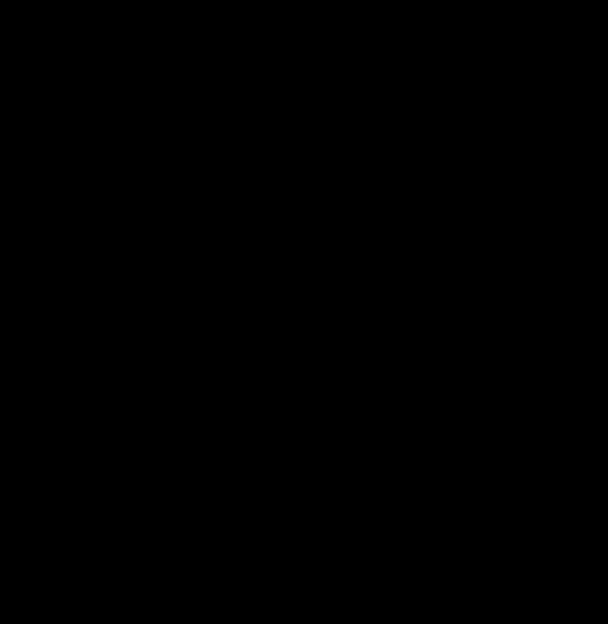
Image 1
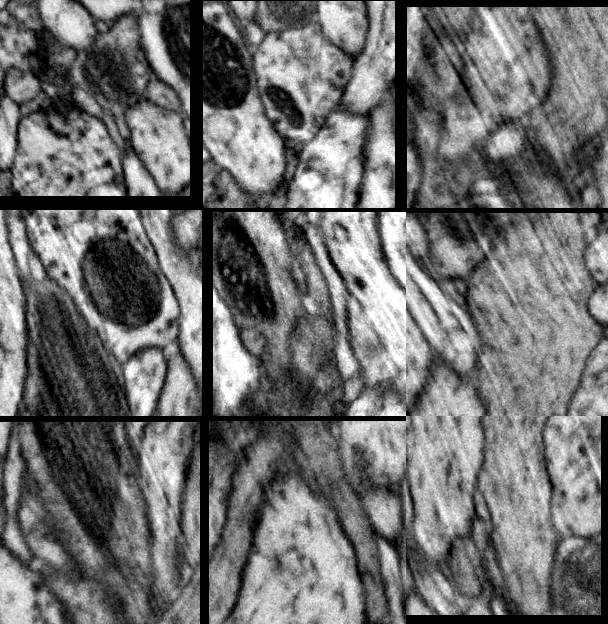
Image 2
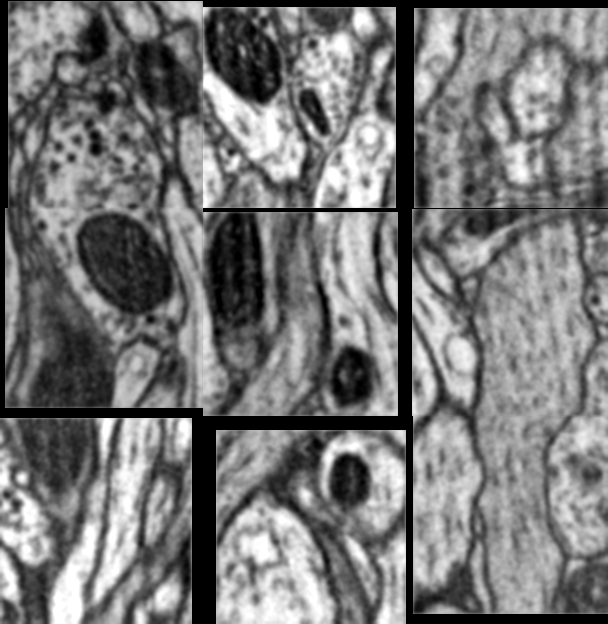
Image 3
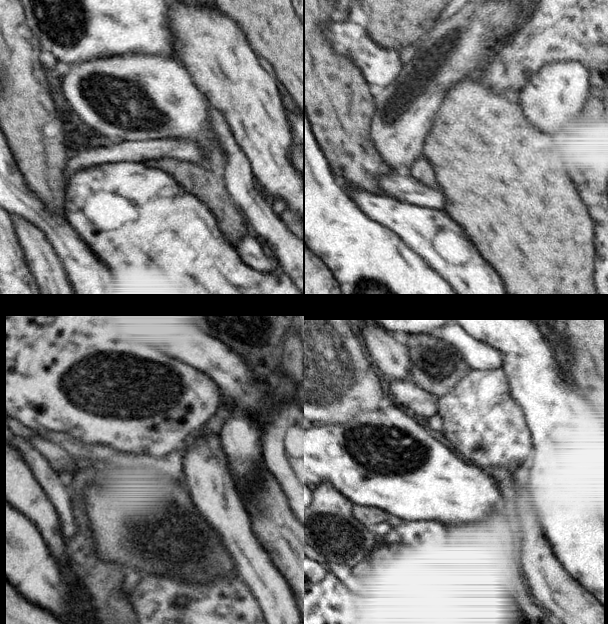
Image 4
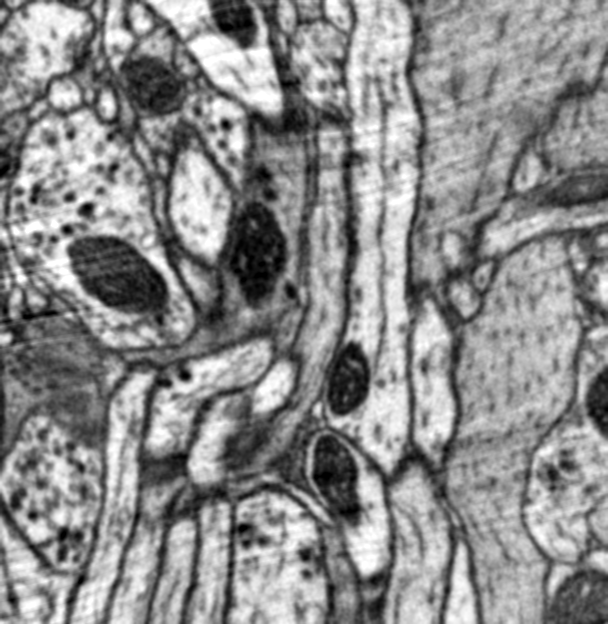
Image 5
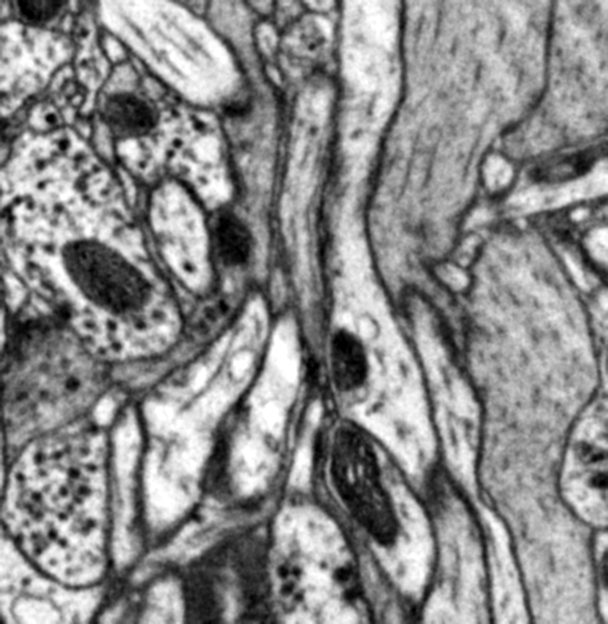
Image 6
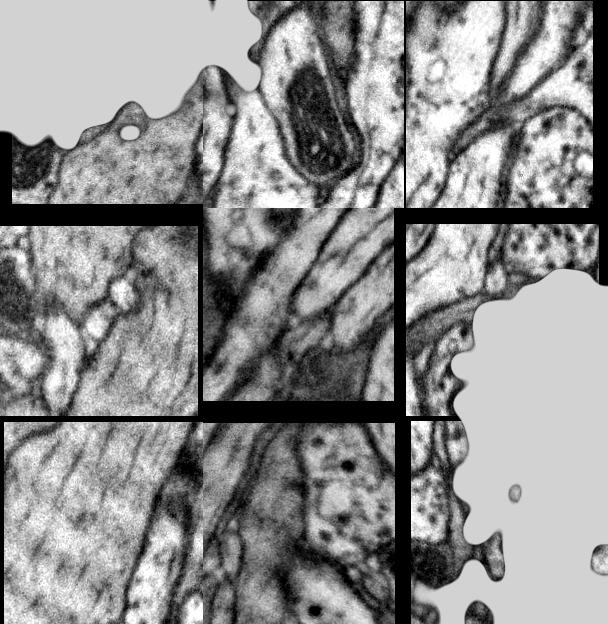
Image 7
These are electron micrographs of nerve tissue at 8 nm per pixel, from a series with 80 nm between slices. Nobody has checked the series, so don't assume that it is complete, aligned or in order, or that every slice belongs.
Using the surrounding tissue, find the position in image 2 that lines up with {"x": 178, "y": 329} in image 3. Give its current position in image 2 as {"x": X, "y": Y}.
{"x": 176, "y": 337}

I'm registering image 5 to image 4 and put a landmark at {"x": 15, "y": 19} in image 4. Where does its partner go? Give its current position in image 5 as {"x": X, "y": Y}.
{"x": 322, "y": 360}

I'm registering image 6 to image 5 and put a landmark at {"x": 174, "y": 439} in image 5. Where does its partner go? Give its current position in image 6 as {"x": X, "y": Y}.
{"x": 182, "y": 459}

